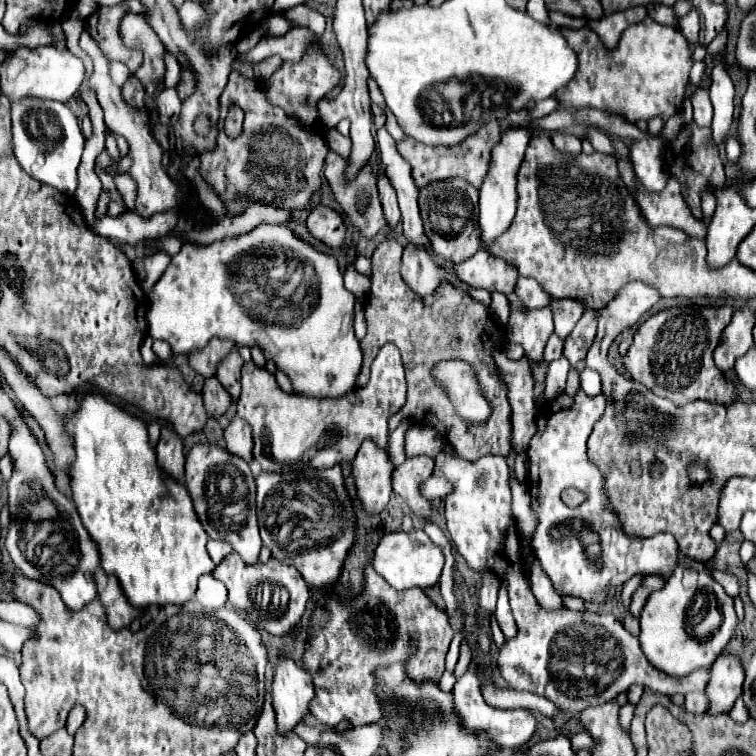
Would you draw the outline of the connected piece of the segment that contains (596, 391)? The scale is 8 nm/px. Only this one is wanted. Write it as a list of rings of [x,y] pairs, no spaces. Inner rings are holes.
[[[586,368],[586,371],[580,375],[580,383],[586,395],[600,395],[602,393],[601,378],[596,371]]]

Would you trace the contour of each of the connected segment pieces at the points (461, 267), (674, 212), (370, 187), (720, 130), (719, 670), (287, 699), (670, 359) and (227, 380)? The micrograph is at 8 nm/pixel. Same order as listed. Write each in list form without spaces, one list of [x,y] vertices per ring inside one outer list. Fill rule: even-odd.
[[[480,251],[472,259],[454,265],[454,270],[457,277],[470,287],[500,291],[504,295],[514,291],[518,279],[518,273],[512,271],[508,263],[502,265],[502,259],[488,251]]]
[[[674,177],[668,179],[662,191],[654,194],[649,193],[637,178],[635,184],[637,203],[650,225],[672,225],[692,238],[705,239],[707,225],[692,217],[688,205],[680,195],[680,185]]]
[[[330,153],[328,161],[326,161],[326,167],[324,167],[324,175],[326,175],[326,179],[328,179],[328,183],[330,183],[332,191],[334,191],[334,197],[336,197],[336,201],[342,205],[342,209],[344,209],[344,213],[348,215],[348,219],[352,221],[352,225],[358,227],[358,231],[360,231],[364,237],[372,239],[380,229],[388,227],[386,217],[384,217],[384,213],[382,213],[382,207],[380,207],[380,199],[378,199],[376,177],[372,177],[372,169],[370,169],[370,165],[368,165],[368,167],[364,167],[364,169],[358,173],[358,177],[356,177],[354,181],[346,181],[346,179],[344,179],[344,169],[346,169],[346,159],[338,157],[336,153]]]
[[[724,53],[714,55],[714,69],[712,69],[712,87],[710,87],[710,101],[714,105],[714,121],[712,121],[712,137],[714,143],[722,143],[726,137],[728,127],[732,125],[732,113],[734,113],[734,85],[730,76],[726,73],[724,65]]]
[[[724,651],[710,669],[710,681],[706,685],[706,695],[710,699],[708,713],[728,713],[734,701],[742,695],[742,683],[744,667],[740,663],[740,657],[730,651]]]
[[[280,655],[274,667],[272,699],[280,733],[294,731],[296,723],[308,713],[308,703],[314,699],[310,673],[286,655]]]
[[[672,307],[648,317],[636,331],[634,343],[622,357],[622,365],[634,381],[640,381],[652,393],[670,399],[676,407],[696,399],[730,405],[738,399],[736,387],[714,365],[712,353],[720,341],[722,329],[730,323],[734,309],[724,307]]]
[[[232,349],[232,353],[228,353],[228,357],[224,361],[220,361],[218,369],[216,369],[216,379],[224,385],[224,389],[232,395],[232,399],[236,401],[240,395],[240,369],[242,369],[244,361],[240,357],[240,353],[236,349]]]

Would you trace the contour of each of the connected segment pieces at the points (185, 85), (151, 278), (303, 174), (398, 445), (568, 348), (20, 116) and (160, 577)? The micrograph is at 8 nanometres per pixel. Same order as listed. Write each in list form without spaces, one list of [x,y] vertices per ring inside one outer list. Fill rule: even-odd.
[[[182,71],[182,83],[180,83],[180,87],[178,87],[178,97],[184,101],[184,99],[188,99],[188,95],[192,95],[192,91],[194,91],[194,79],[192,79],[192,73],[188,71]]]
[[[164,251],[156,253],[156,257],[146,257],[146,279],[142,281],[142,289],[146,293],[158,281],[158,277],[164,273],[164,269],[168,267],[168,261],[170,261],[170,255]]]
[[[230,73],[228,85],[220,97],[220,119],[226,117],[230,105],[238,105],[246,113],[246,131],[242,131],[240,137],[230,139],[230,145],[224,145],[228,137],[220,135],[216,149],[200,155],[200,173],[226,201],[230,217],[240,215],[244,207],[252,203],[238,199],[238,193],[248,187],[260,195],[262,203],[294,211],[302,209],[322,185],[322,167],[328,153],[326,141],[318,133],[302,129],[296,119],[288,119],[280,107],[266,103],[262,93],[262,107],[256,111],[256,89],[258,85],[254,81],[244,79],[240,73]]]
[[[402,419],[402,423],[398,425],[398,429],[388,437],[388,445],[390,445],[390,453],[394,453],[394,465],[400,465],[406,459],[406,431],[412,427],[410,419]]]
[[[586,311],[582,315],[582,319],[576,323],[574,331],[566,337],[564,341],[564,357],[570,361],[570,365],[576,365],[580,359],[586,357],[586,351],[590,349],[594,335],[596,335],[596,327],[598,327],[598,317],[594,311]]]
[[[28,97],[12,103],[12,151],[18,165],[30,177],[36,177],[44,185],[74,195],[78,177],[76,169],[84,151],[84,135],[72,109],[60,101],[42,101]]]
[[[88,391],[82,395],[82,403],[80,407],[70,415],[70,417],[64,417],[64,425],[66,425],[66,433],[72,437],[74,441],[74,453],[76,453],[76,459],[70,463],[70,469],[68,469],[68,477],[70,477],[70,489],[72,489],[72,501],[82,517],[82,523],[84,527],[88,529],[88,533],[94,537],[94,541],[98,543],[98,549],[100,549],[100,565],[104,567],[104,571],[108,575],[116,575],[120,579],[120,585],[128,597],[128,601],[134,605],[134,607],[148,607],[148,605],[168,605],[168,603],[174,603],[174,605],[180,605],[180,603],[186,603],[194,597],[194,591],[196,591],[196,583],[198,583],[198,577],[204,575],[204,573],[210,573],[216,565],[212,563],[208,551],[206,551],[206,541],[208,541],[208,535],[204,533],[198,517],[196,517],[196,511],[192,507],[192,501],[188,497],[188,491],[184,489],[184,485],[172,477],[166,477],[164,471],[158,467],[156,463],[156,451],[154,447],[150,445],[150,439],[148,439],[148,429],[146,429],[146,423],[140,419],[140,417],[134,417],[126,411],[122,411],[120,407],[106,401],[104,395],[100,391]]]

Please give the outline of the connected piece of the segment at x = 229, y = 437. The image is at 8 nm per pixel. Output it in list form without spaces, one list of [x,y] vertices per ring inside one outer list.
[[[234,417],[230,421],[230,425],[224,429],[224,441],[232,455],[242,457],[244,461],[252,461],[252,429],[244,419]]]

